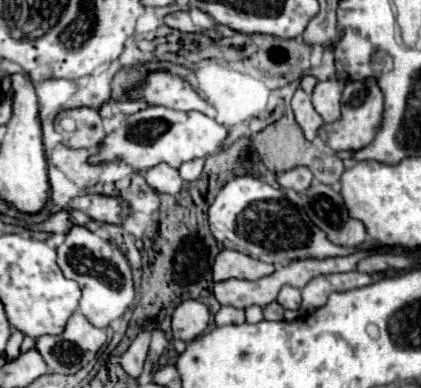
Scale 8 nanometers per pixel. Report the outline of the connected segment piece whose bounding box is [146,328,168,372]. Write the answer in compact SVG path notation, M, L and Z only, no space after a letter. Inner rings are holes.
M154 328L152 330L152 344L150 344L150 352L148 352L148 358L146 358L146 372L154 370L154 366L158 364L162 352L166 350L166 344L168 344L168 338L164 334L164 330L160 328Z

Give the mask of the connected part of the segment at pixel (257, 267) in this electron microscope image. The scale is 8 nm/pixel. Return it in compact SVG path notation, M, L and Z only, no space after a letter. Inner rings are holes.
M222 250L216 256L212 270L214 270L214 282L224 282L230 278L258 280L262 276L272 274L274 266L260 262L260 260L254 260L254 258L238 252L238 250Z

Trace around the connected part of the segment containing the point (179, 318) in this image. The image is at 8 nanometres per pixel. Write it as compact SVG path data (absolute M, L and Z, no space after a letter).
M196 300L182 302L172 316L174 338L184 342L198 338L206 330L208 320L210 320L210 312L202 302L196 302Z

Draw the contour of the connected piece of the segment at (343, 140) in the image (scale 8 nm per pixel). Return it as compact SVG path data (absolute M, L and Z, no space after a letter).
M374 78L362 80L362 82L348 82L342 94L342 116L334 124L324 124L320 128L320 138L336 152L340 150L360 150L368 146L382 122L382 92Z

